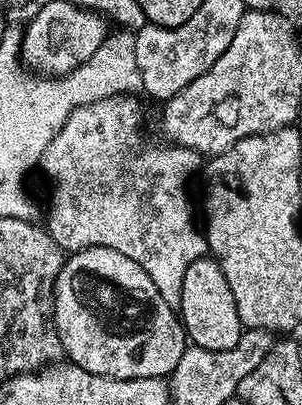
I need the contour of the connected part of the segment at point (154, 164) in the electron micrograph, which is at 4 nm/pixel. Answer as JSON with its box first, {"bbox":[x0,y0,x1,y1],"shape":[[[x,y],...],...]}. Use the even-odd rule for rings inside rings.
{"bbox":[41,94,209,305],"shape":[[[119,94],[115,96],[109,96],[107,99],[93,101],[91,104],[81,105],[76,107],[72,114],[69,116],[68,120],[65,121],[65,125],[57,133],[55,140],[49,144],[48,148],[45,149],[44,155],[41,162],[41,170],[51,178],[51,208],[46,208],[45,211],[45,226],[49,234],[53,237],[53,241],[57,241],[57,245],[63,248],[64,252],[74,253],[77,251],[83,251],[87,247],[104,247],[105,249],[117,249],[117,253],[125,253],[125,257],[129,257],[133,261],[137,261],[141,265],[141,269],[145,269],[145,273],[149,273],[149,277],[153,281],[153,285],[157,285],[157,293],[161,293],[161,297],[165,297],[165,301],[172,305],[177,305],[181,301],[181,281],[185,281],[185,269],[189,265],[193,265],[193,261],[204,258],[208,254],[209,248],[207,245],[207,236],[202,230],[199,231],[195,228],[195,223],[191,220],[191,203],[187,200],[187,182],[191,179],[191,174],[199,167],[199,160],[201,160],[201,155],[198,151],[194,151],[193,148],[187,148],[183,146],[176,145],[166,145],[167,147],[135,147],[139,143],[139,126],[143,123],[143,107],[138,103],[139,100],[134,94]]]}

